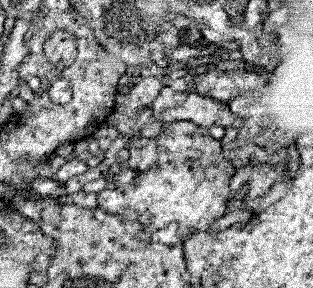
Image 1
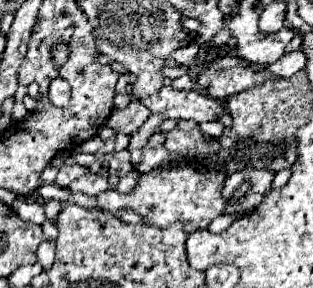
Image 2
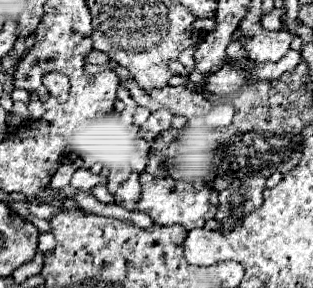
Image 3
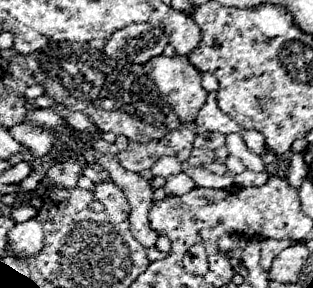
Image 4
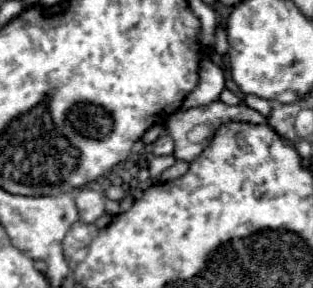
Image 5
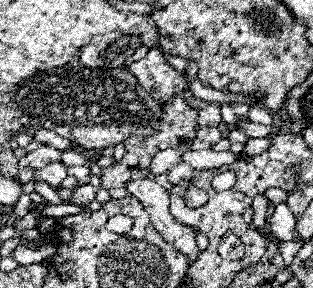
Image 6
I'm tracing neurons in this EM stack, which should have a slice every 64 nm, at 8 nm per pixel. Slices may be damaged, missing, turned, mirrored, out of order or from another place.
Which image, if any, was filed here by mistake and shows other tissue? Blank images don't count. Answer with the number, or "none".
5

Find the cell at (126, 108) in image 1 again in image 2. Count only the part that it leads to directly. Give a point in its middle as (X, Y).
(113, 10)

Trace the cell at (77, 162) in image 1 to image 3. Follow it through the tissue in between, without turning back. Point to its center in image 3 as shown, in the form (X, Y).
(62, 178)

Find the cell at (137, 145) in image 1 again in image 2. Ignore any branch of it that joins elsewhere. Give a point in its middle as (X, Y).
(154, 155)

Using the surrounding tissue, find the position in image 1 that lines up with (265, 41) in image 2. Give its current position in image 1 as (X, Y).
(268, 45)

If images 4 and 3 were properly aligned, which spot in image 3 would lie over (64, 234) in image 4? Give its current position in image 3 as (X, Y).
(173, 16)

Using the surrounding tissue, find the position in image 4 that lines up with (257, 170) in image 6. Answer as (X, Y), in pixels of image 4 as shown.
(243, 201)

